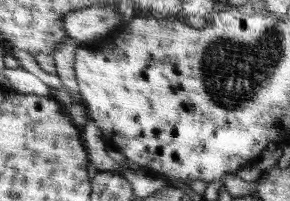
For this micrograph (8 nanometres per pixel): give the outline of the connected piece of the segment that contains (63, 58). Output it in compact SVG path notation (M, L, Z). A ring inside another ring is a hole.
M68 37L64 43L57 47L57 51L51 53L51 56L55 61L56 75L60 77L64 87L66 87L66 91L75 95L75 97L71 97L74 103L84 104L79 93L79 85L74 71L76 49L82 45L83 43L80 40Z

